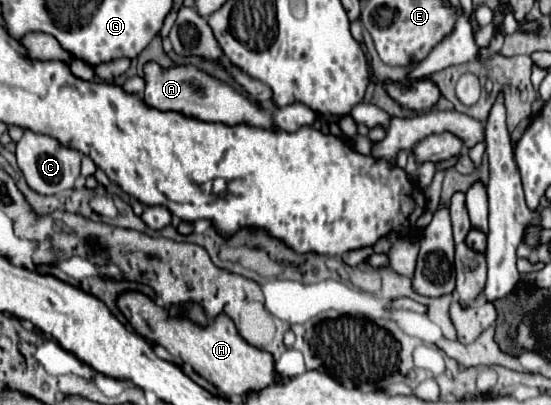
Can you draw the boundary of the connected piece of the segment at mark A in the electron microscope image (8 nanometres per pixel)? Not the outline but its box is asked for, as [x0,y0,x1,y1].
[143,62,317,132]

